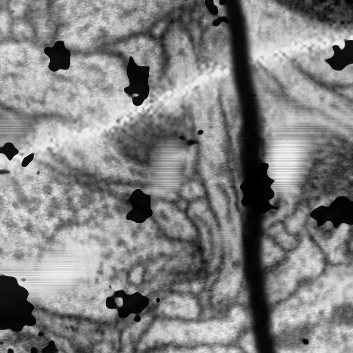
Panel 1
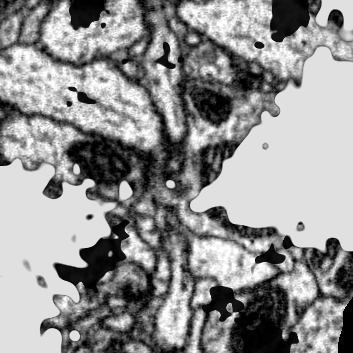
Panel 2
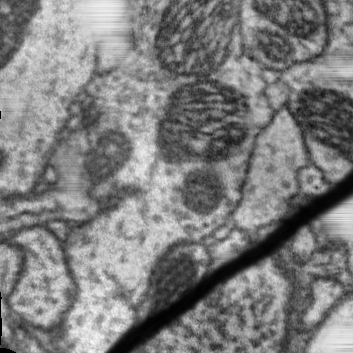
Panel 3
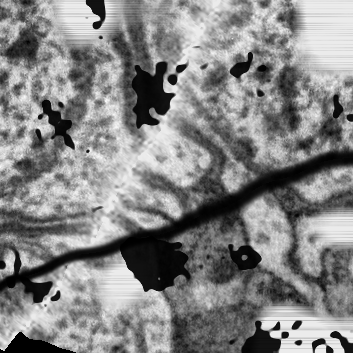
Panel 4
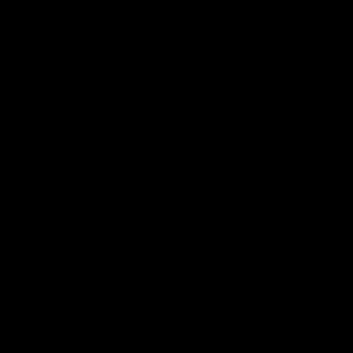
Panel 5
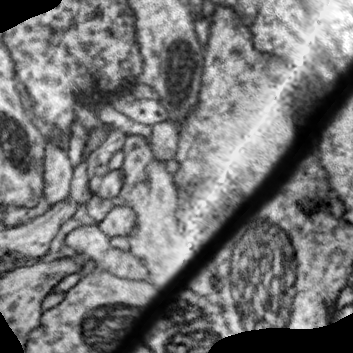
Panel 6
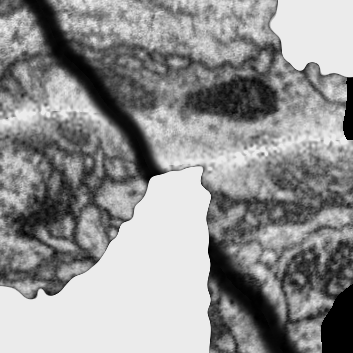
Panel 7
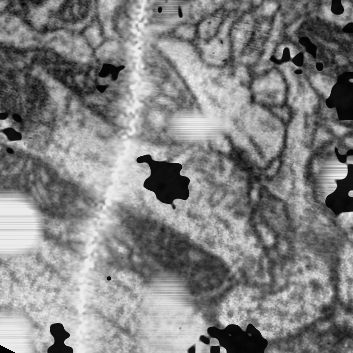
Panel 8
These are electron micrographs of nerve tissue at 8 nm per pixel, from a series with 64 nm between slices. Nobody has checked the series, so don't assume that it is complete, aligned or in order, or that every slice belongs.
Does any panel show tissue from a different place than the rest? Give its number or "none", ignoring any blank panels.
4

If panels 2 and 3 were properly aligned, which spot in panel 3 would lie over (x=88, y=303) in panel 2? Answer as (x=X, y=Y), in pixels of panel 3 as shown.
(x=285, y=255)

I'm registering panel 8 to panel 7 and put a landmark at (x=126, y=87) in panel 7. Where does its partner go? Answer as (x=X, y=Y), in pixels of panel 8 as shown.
(x=129, y=223)

